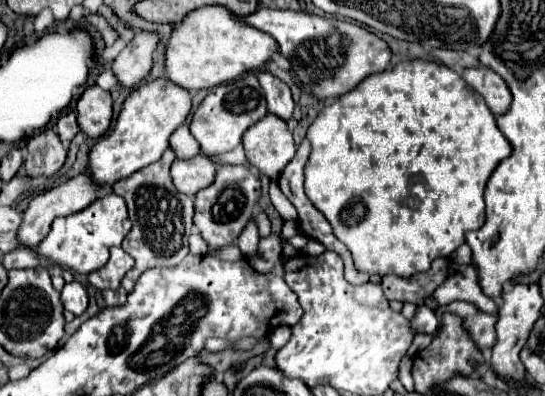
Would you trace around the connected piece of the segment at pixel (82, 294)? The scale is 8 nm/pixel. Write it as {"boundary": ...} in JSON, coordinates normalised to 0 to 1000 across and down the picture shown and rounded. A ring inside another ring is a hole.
{"boundary":[[[132,710],[125,720],[117,720],[114,730],[114,765],[121,785],[132,785],[136,795],[150,795],[161,775],[161,735],[150,715]]]}

